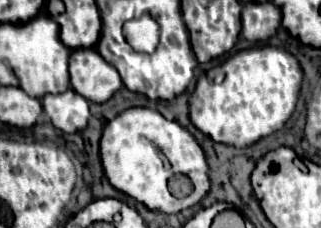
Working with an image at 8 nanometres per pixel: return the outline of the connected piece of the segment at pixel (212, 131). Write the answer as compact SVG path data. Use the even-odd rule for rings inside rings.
M267 45L239 51L197 79L197 87L189 99L191 123L217 143L249 147L281 129L291 117L301 77L299 61L285 49Z

